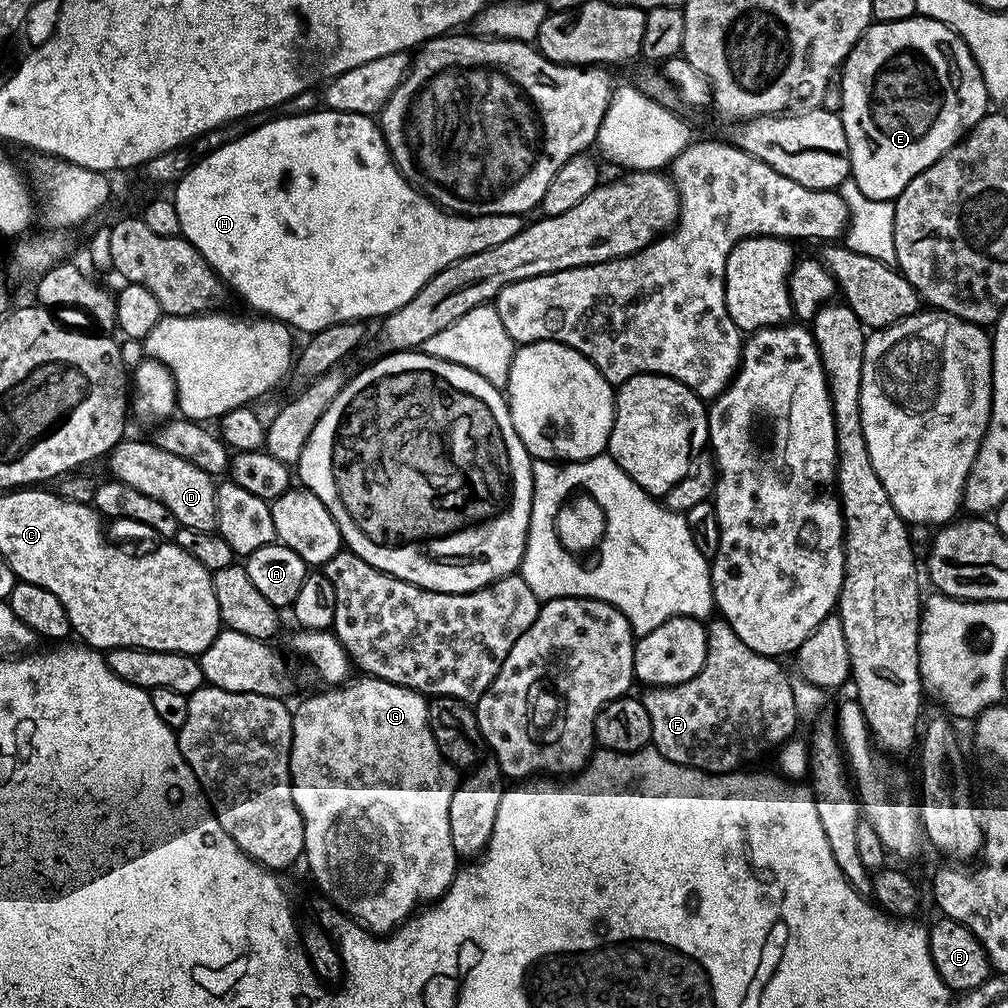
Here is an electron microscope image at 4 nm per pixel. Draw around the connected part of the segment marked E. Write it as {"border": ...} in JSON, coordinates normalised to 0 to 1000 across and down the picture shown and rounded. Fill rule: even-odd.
{"border":[[[906,18],[895,22],[879,22],[878,24],[872,22],[862,24],[852,42],[846,46],[843,54],[838,58],[832,79],[833,109],[831,114],[835,125],[839,129],[839,141],[841,142],[843,161],[845,162],[844,176],[851,183],[851,188],[859,196],[888,199],[889,195],[895,192],[895,188],[899,188],[899,185],[908,175],[915,173],[915,169],[919,169],[927,161],[931,161],[931,157],[935,157],[935,153],[938,153],[938,149],[946,146],[952,136],[959,135],[960,130],[976,116],[981,110],[980,106],[982,106],[978,81],[974,77],[967,58],[964,57],[964,51],[956,45],[956,39],[945,28],[940,28],[935,22],[920,18]]]}

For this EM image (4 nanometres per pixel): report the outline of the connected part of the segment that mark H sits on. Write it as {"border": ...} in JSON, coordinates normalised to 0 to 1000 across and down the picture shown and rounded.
{"border":[[[324,109],[281,114],[275,119],[266,119],[255,127],[247,126],[242,134],[219,142],[219,147],[212,148],[207,155],[199,154],[190,168],[173,184],[179,233],[190,241],[196,252],[200,252],[200,256],[218,273],[227,287],[230,289],[231,286],[254,309],[251,311],[278,317],[295,330],[302,329],[301,331],[309,331],[344,317],[365,319],[368,318],[368,313],[380,315],[403,304],[403,300],[407,300],[407,296],[411,296],[411,292],[415,292],[415,288],[419,288],[419,284],[423,284],[423,280],[442,264],[454,260],[459,254],[486,248],[486,244],[498,244],[498,240],[506,240],[510,232],[520,227],[521,219],[510,212],[457,214],[438,206],[433,199],[426,198],[393,168],[381,134],[377,132],[376,122],[368,115]]]}

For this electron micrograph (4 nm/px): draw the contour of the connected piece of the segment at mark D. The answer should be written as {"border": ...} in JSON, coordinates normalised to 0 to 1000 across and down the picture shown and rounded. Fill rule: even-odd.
{"border":[[[124,435],[107,449],[105,459],[110,475],[119,476],[125,482],[133,482],[147,493],[161,498],[169,510],[178,518],[180,524],[211,527],[214,523],[214,485],[215,477],[204,466],[196,466],[185,454],[165,450],[153,438]]]}

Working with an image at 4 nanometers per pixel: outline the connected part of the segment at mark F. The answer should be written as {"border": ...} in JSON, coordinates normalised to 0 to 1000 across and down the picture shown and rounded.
{"border":[[[717,613],[707,614],[705,618],[701,620],[702,644],[696,665],[692,665],[688,673],[664,683],[644,682],[637,693],[641,708],[645,708],[646,741],[676,762],[692,762],[703,768],[722,768],[737,763],[734,761],[741,754],[750,754],[765,742],[766,745],[773,743],[789,727],[786,725],[790,722],[792,707],[786,675],[778,668],[775,656],[744,645],[744,641],[740,641],[740,637],[728,629]]]}

